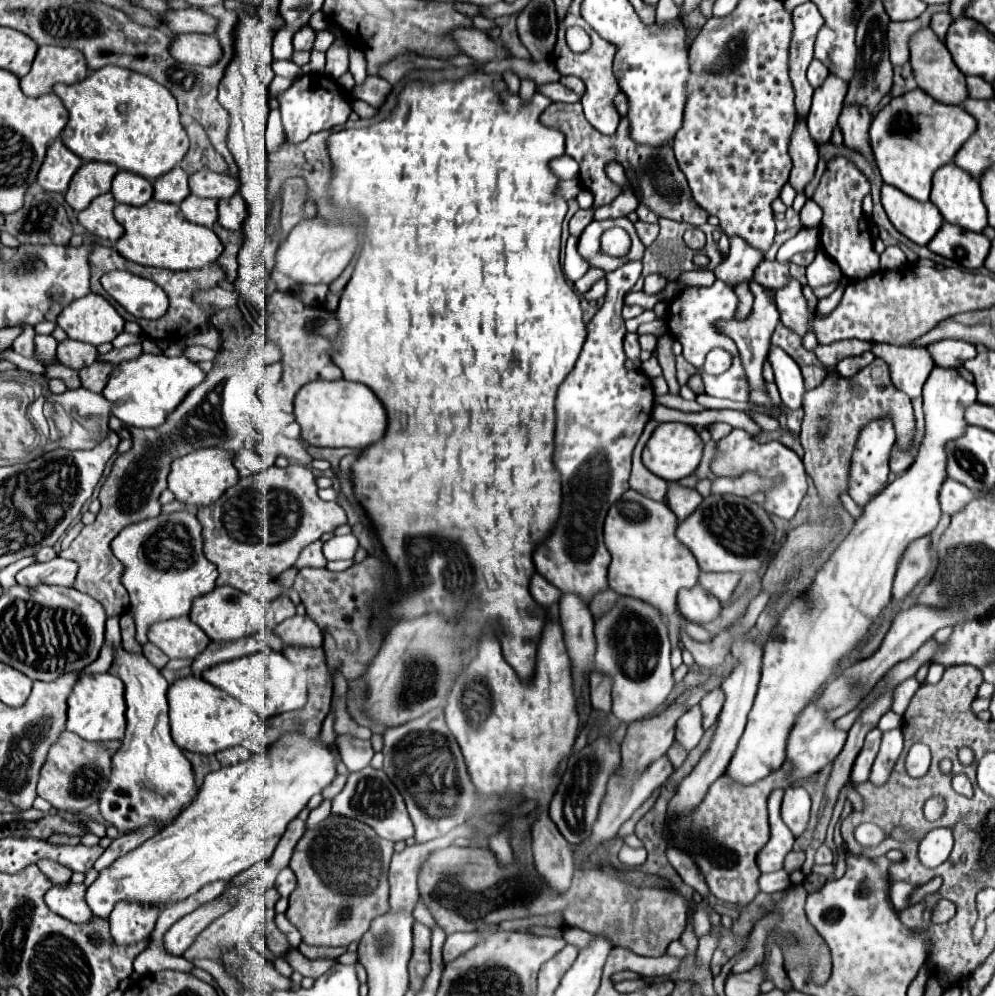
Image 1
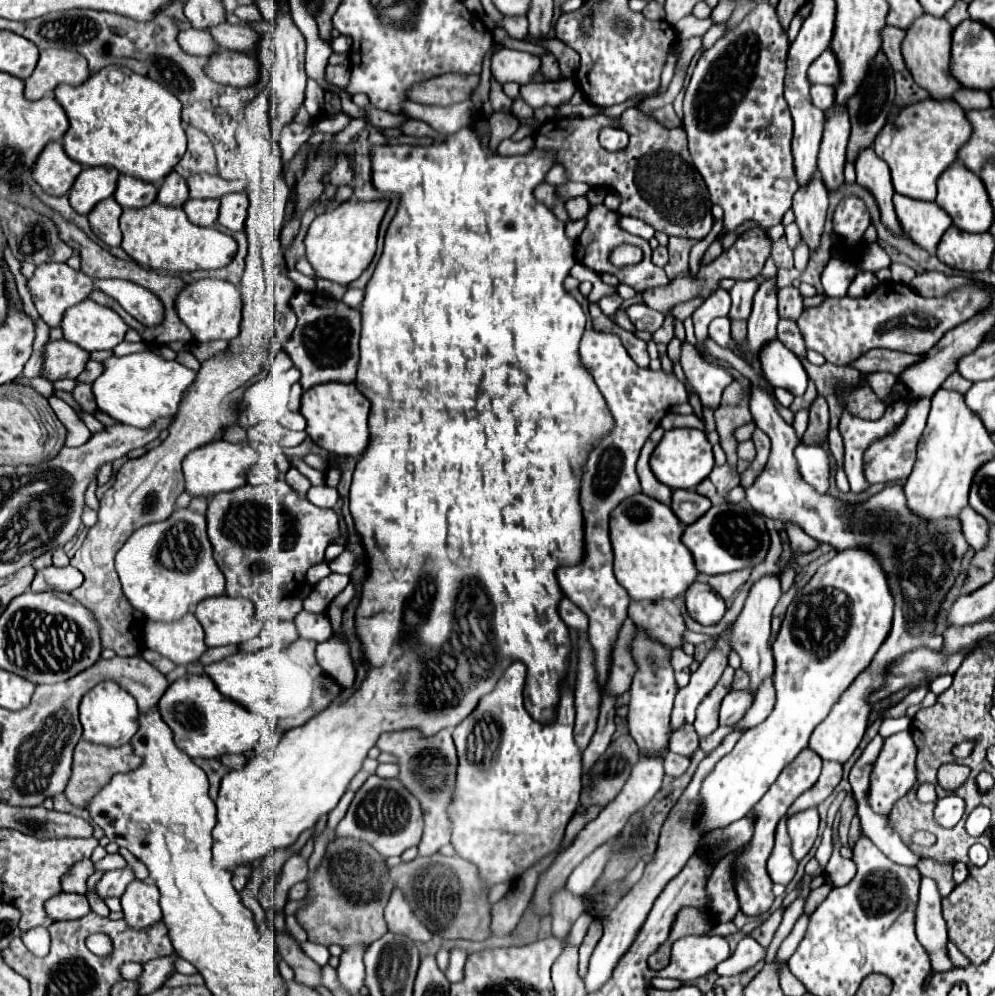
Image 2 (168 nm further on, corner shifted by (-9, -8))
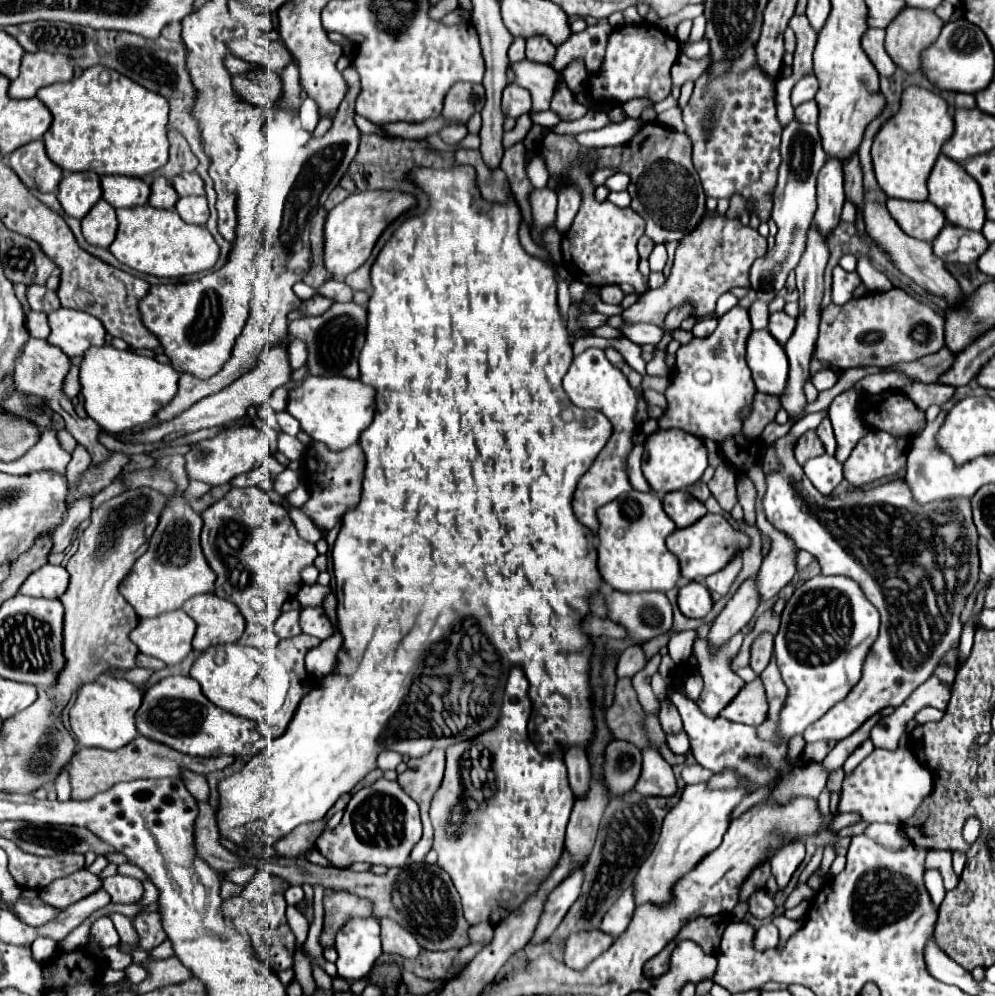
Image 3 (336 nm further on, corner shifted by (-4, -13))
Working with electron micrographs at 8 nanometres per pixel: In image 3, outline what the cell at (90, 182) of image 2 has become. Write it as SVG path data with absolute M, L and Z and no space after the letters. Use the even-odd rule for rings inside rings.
M73 172L59 184L59 202L73 218L83 218L101 200L101 178L95 172Z

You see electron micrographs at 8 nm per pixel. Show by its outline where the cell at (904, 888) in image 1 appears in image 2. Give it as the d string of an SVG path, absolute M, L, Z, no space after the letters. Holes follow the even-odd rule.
M922 877L920 885L920 901L916 909L916 935L926 953L930 955L934 971L950 971L954 969L948 957L948 933L946 921L942 917L942 897L938 885L930 877Z

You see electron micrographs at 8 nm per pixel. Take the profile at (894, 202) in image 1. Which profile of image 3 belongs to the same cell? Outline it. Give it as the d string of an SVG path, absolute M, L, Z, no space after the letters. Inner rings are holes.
M887 200L889 214L897 220L901 230L917 240L933 242L945 226L945 214L931 202L909 202L909 200Z

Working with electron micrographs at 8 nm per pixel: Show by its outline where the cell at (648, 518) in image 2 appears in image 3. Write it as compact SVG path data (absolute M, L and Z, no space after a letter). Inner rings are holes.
M631 490L625 496L601 506L599 516L599 572L619 592L667 592L675 588L681 570L679 560L669 552L665 540L675 532L675 522L665 514L655 492Z

